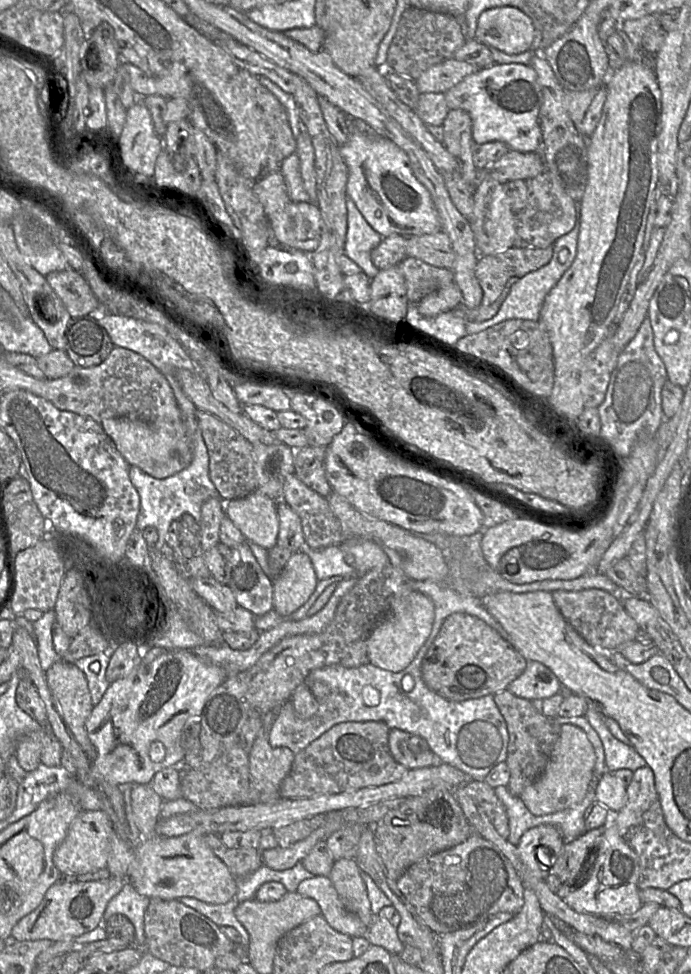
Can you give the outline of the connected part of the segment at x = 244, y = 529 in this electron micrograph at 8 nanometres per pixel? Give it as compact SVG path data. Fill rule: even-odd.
M258 488L243 498L226 501L224 509L225 515L247 541L267 550L277 544L279 520L276 503Z

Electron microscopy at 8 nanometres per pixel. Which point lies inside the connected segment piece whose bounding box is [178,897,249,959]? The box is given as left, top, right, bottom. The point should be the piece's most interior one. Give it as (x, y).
(221, 914)

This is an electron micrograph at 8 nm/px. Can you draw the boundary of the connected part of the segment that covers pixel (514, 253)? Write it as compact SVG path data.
M512 246L497 254L480 256L476 265L475 275L483 290L483 298L481 304L476 309L466 309L466 321L481 323L494 317L513 284L526 274L548 264L552 256L552 246L544 249L521 249Z

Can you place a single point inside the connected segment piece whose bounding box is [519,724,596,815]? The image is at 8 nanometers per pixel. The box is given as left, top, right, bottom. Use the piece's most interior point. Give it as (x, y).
(569, 774)

